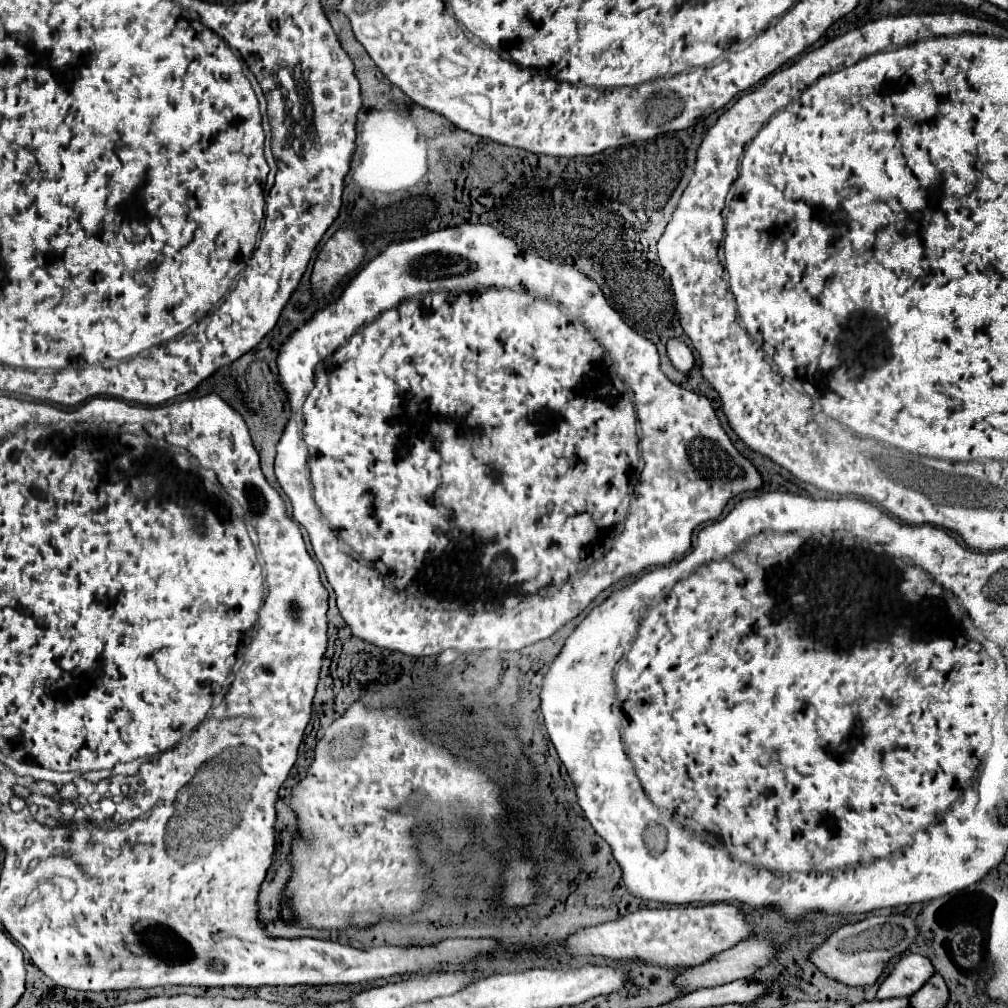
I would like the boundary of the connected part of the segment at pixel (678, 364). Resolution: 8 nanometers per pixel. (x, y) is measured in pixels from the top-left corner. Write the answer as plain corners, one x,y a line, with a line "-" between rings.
672,338
668,342
668,358
674,364
674,368
684,372
684,374
690,374
692,368
694,368
694,362
696,362
690,348
684,342
676,340
676,338

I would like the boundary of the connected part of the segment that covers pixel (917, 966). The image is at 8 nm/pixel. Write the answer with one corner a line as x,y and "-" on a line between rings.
906,954
888,974
888,978
878,988
878,998
896,998
912,996
930,980
930,960
922,954

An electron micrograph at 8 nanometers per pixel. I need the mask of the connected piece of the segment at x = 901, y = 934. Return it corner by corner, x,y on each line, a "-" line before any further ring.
906,914
870,916
856,924
848,924
848,926
842,926
840,930
836,930
808,958
830,978
836,978
848,986
868,986
868,984
876,982
876,978
880,976
880,970
894,956
908,950
908,946
914,942
918,932
920,932
918,924

